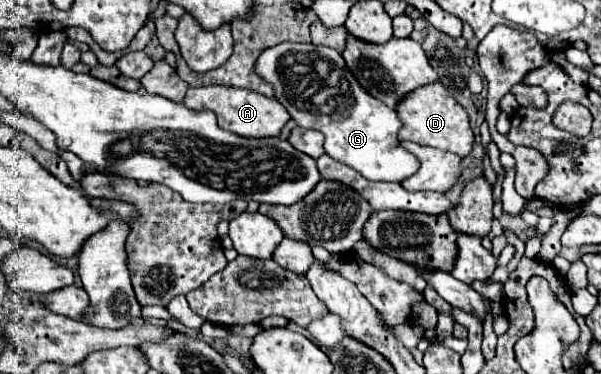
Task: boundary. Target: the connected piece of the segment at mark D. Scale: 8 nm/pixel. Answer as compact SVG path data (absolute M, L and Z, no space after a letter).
M428 83L428 87L418 87L418 91L412 91L398 103L396 107L398 119L402 121L402 131L398 133L400 141L414 141L420 145L430 145L438 147L450 153L456 153L460 157L468 155L474 143L474 135L468 125L468 115L466 111L452 99L452 95L444 89L444 85L438 83Z

